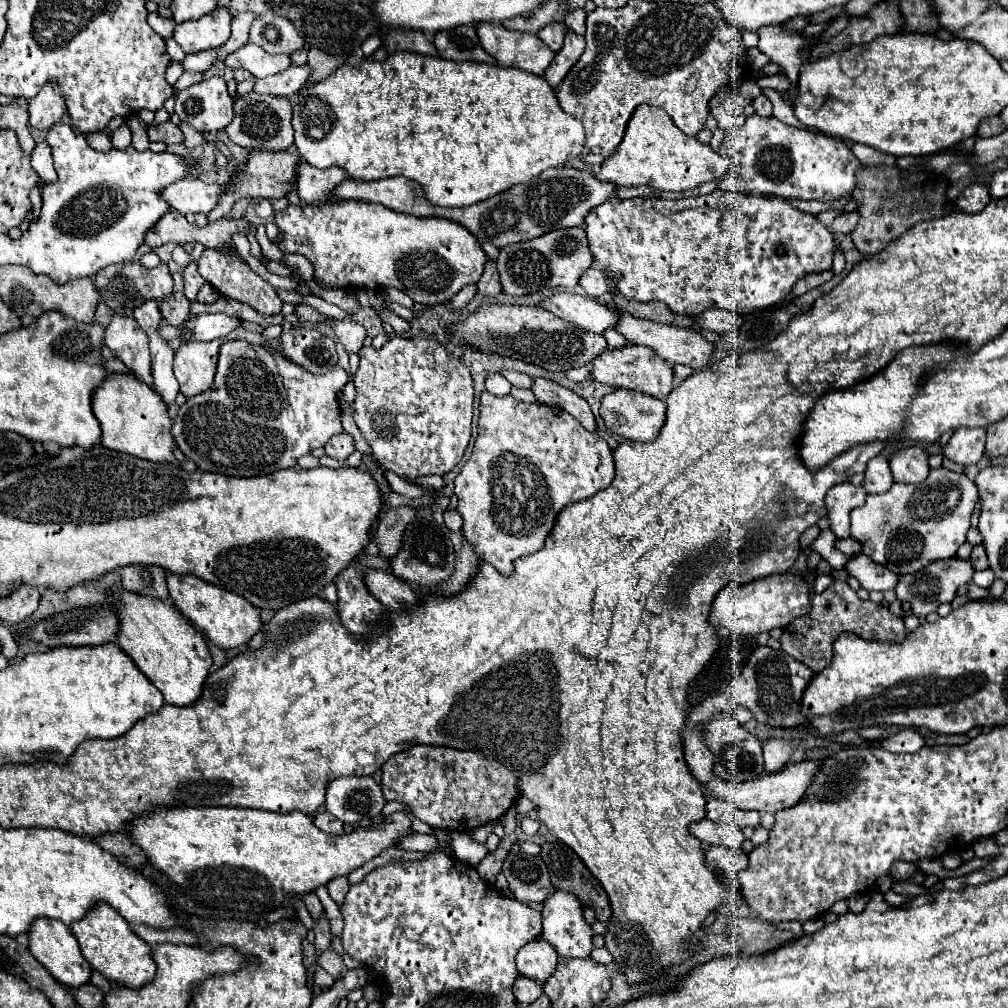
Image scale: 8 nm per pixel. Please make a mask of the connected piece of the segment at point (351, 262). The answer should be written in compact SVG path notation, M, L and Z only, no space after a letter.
M340 200L334 204L326 204L324 208L290 204L282 212L276 212L276 224L282 230L280 250L304 254L312 262L314 276L322 284L332 284L340 288L394 286L400 292L408 294L414 302L420 302L424 306L444 304L466 284L476 284L488 260L476 236L460 224L454 224L446 218L416 218L412 214L384 208L382 204L368 204L356 200Z

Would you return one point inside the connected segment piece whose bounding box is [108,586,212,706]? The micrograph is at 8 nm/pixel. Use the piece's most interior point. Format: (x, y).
(177, 659)

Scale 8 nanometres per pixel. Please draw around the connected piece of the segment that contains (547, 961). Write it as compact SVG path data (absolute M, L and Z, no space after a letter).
M538 938L520 948L516 954L516 966L522 976L546 982L558 966L558 952L550 942Z

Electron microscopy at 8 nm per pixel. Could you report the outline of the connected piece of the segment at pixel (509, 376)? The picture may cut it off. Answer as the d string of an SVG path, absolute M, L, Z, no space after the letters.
M502 372L502 376L516 388L524 388L524 390L532 390L532 378L528 374L520 374L520 372Z

